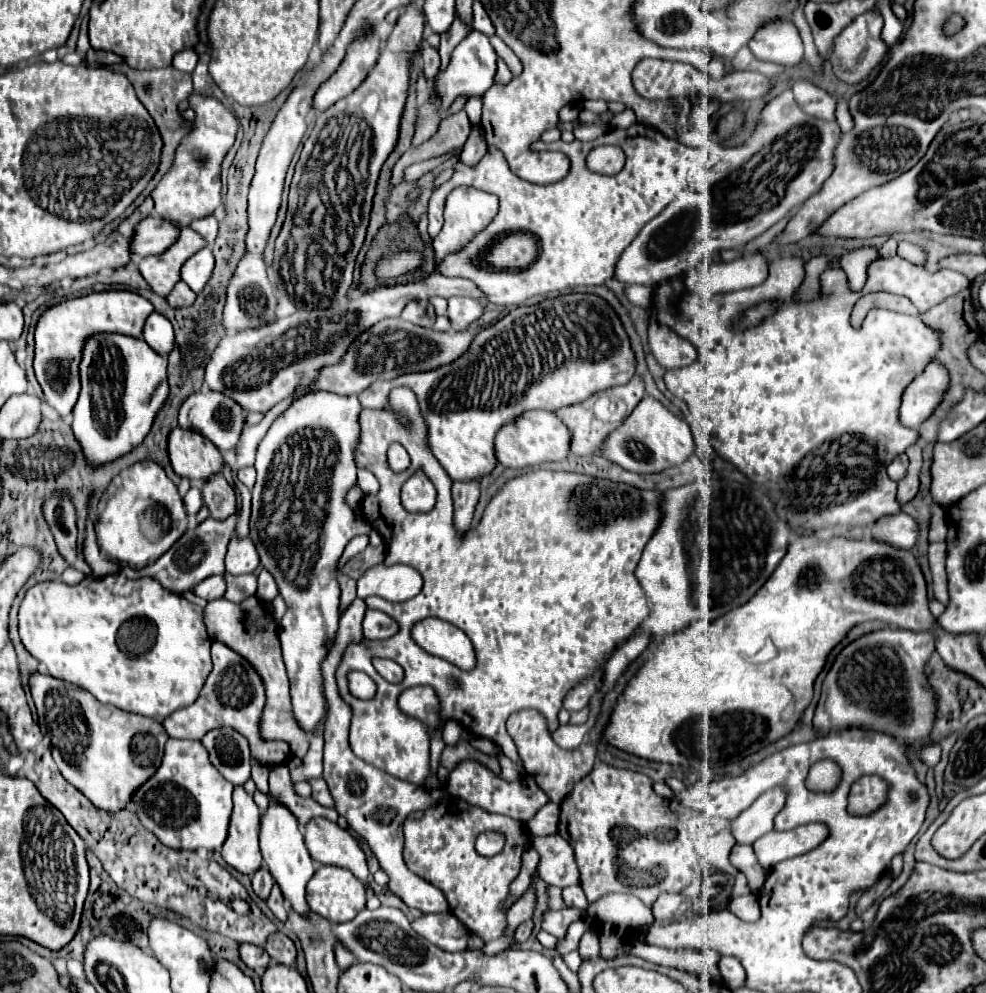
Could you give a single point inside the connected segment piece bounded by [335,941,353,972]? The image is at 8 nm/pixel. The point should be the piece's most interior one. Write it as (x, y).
(343, 958)

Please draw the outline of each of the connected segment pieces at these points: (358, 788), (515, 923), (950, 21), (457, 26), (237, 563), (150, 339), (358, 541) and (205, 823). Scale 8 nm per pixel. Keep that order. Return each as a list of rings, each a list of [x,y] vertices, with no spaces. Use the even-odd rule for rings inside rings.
[[[355,599],[339,617],[339,629],[335,635],[333,649],[327,653],[327,659],[321,667],[323,675],[323,695],[325,695],[325,705],[327,705],[327,717],[325,717],[325,727],[323,727],[323,779],[329,785],[329,791],[335,799],[335,809],[341,817],[347,819],[349,827],[359,833],[373,855],[377,857],[381,869],[389,875],[389,889],[411,909],[419,909],[421,913],[441,913],[447,911],[449,907],[445,905],[445,895],[441,889],[431,885],[429,881],[421,879],[419,875],[411,873],[403,861],[403,821],[407,819],[409,813],[415,811],[427,811],[433,807],[433,799],[429,791],[421,791],[421,787],[401,781],[397,777],[387,775],[385,771],[361,761],[359,757],[353,755],[347,743],[347,729],[351,721],[351,709],[341,701],[335,685],[335,669],[341,661],[341,653],[351,641],[361,639],[361,621],[365,615],[365,601]]]
[[[527,889],[527,893],[507,911],[507,927],[505,927],[505,937],[513,937],[515,929],[525,923],[527,919],[531,919],[535,907],[535,893],[533,889]]]
[[[951,15],[951,17],[947,17],[945,19],[945,33],[947,35],[953,35],[953,33],[957,33],[957,31],[961,31],[965,27],[965,19],[961,17],[961,15]]]
[[[459,15],[455,17],[455,21],[451,23],[451,27],[441,35],[441,45],[439,45],[439,55],[441,55],[441,65],[447,65],[453,49],[467,37],[469,27],[459,19]]]
[[[249,537],[245,539],[231,539],[229,551],[225,557],[225,569],[231,575],[245,575],[245,573],[255,573],[259,567],[259,555]]]
[[[157,311],[147,317],[143,337],[159,355],[167,355],[173,349],[173,325]]]
[[[359,535],[359,537],[355,537],[355,539],[345,547],[345,551],[343,551],[343,555],[341,555],[339,563],[337,563],[337,571],[341,571],[341,569],[345,567],[345,563],[347,563],[351,557],[355,557],[357,553],[361,553],[367,545],[369,545],[369,543],[367,543],[367,535]]]
[[[169,739],[165,745],[165,757],[161,761],[161,767],[143,785],[143,789],[135,793],[135,801],[131,803],[131,807],[137,809],[137,815],[143,827],[151,829],[163,845],[173,847],[173,849],[205,847],[209,851],[219,851],[223,847],[223,841],[227,839],[227,829],[231,821],[231,811],[233,811],[231,793],[233,793],[233,785],[227,779],[223,779],[223,775],[215,767],[211,767],[207,751],[203,751],[203,745],[199,741],[171,741]]]

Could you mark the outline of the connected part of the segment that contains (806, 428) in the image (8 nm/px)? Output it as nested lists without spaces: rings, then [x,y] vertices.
[[[891,257],[891,259],[877,259],[873,263],[873,267],[867,271],[867,283],[861,291],[857,293],[851,293],[847,289],[847,279],[845,279],[845,273],[841,269],[825,269],[825,273],[821,275],[821,289],[823,293],[827,293],[825,299],[819,299],[819,301],[813,301],[813,303],[787,303],[779,309],[779,313],[775,313],[773,317],[769,317],[767,321],[763,321],[761,325],[757,327],[751,327],[747,331],[735,331],[731,325],[733,325],[733,319],[739,315],[739,311],[751,307],[753,303],[759,303],[763,299],[783,299],[783,297],[791,297],[795,293],[795,289],[799,287],[803,279],[803,261],[801,259],[777,259],[777,261],[771,261],[769,263],[769,277],[757,285],[757,287],[751,287],[741,289],[741,291],[733,291],[733,293],[727,293],[727,295],[707,295],[707,291],[701,287],[701,285],[691,285],[691,279],[683,279],[685,285],[687,285],[687,293],[681,297],[681,301],[677,303],[677,307],[671,311],[671,309],[661,309],[661,305],[657,305],[657,319],[671,327],[675,333],[679,333],[681,337],[685,337],[687,341],[691,341],[697,351],[699,351],[699,359],[685,367],[685,369],[675,369],[675,371],[667,371],[665,373],[665,383],[667,383],[667,389],[677,395],[679,399],[683,399],[689,407],[689,411],[693,413],[693,417],[699,421],[701,429],[707,433],[707,437],[711,439],[711,447],[717,451],[719,457],[725,457],[725,461],[729,461],[731,465],[735,465],[749,481],[753,483],[763,483],[769,491],[771,491],[771,501],[775,505],[775,511],[787,511],[785,513],[785,519],[789,523],[789,527],[795,527],[795,529],[801,529],[805,533],[813,533],[817,529],[825,529],[825,527],[835,527],[835,525],[841,525],[845,529],[855,529],[855,527],[867,527],[867,525],[873,525],[875,521],[879,521],[881,517],[885,515],[899,515],[901,513],[901,505],[895,497],[897,493],[897,483],[889,479],[887,475],[887,465],[899,455],[903,453],[901,449],[907,449],[911,443],[917,441],[917,431],[913,429],[907,429],[903,425],[899,425],[897,421],[897,405],[899,405],[899,397],[903,393],[903,389],[913,381],[913,377],[917,373],[921,373],[923,365],[927,365],[931,361],[931,357],[939,351],[939,337],[935,331],[931,331],[927,325],[923,325],[917,317],[909,317],[909,315],[903,315],[903,313],[895,313],[895,311],[885,311],[885,309],[875,309],[871,311],[863,325],[859,329],[853,329],[851,323],[849,323],[849,317],[851,317],[851,309],[855,305],[855,301],[871,291],[887,291],[887,293],[895,293],[895,295],[903,295],[907,297],[921,313],[925,313],[927,309],[939,305],[943,299],[951,297],[951,295],[957,295],[959,291],[963,291],[967,285],[969,285],[969,279],[961,273],[955,273],[955,271],[941,271],[941,273],[927,273],[923,271],[921,267],[901,259],[901,257]]]

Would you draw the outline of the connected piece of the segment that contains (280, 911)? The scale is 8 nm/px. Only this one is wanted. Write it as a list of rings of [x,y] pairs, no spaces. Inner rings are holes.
[[[275,885],[273,887],[273,891],[271,891],[271,895],[269,895],[269,899],[267,899],[267,905],[269,905],[269,909],[273,911],[273,915],[279,919],[279,921],[287,921],[287,907],[285,907],[285,901],[283,901],[283,895],[279,893],[279,887]]]

